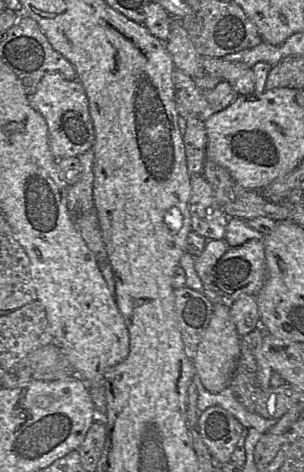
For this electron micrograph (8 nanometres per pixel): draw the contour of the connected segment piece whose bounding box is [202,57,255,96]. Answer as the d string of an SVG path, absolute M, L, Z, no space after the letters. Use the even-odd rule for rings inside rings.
M202 57L204 73L227 81L238 96L254 94L252 69L243 63L231 63L220 58Z

